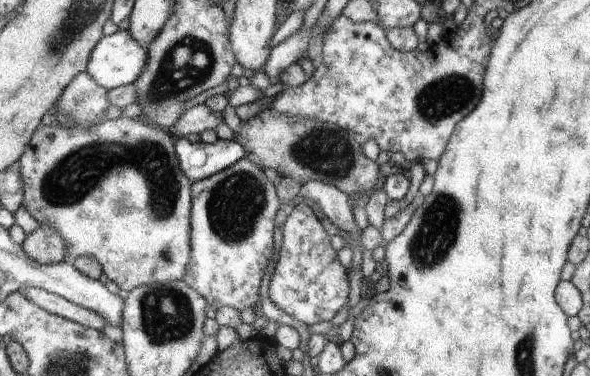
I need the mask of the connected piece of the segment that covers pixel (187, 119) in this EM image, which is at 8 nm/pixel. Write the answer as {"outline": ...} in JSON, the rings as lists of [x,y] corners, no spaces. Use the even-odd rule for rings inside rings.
{"outline":[[[205,104],[196,105],[179,116],[173,134],[187,138],[191,134],[201,134],[205,130],[215,131],[224,120],[222,112],[213,111]]]}

